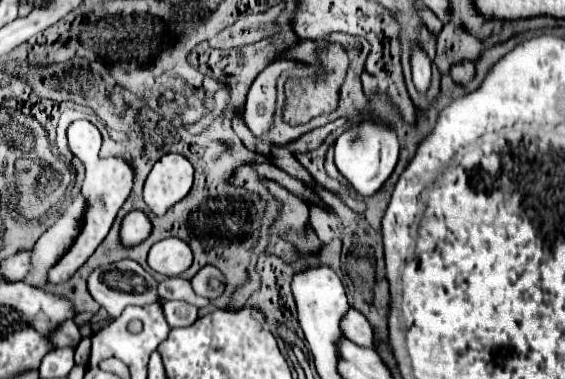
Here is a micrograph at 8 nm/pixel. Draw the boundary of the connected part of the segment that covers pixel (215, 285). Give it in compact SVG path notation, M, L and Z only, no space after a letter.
M203 266L191 280L193 284L193 292L197 296L205 296L209 300L219 298L225 292L225 276L217 266Z

